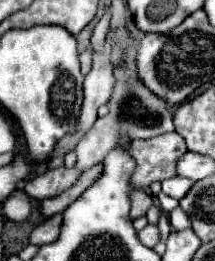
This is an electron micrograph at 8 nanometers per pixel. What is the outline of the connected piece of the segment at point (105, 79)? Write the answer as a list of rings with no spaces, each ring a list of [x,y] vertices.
[[[108,50],[92,52],[92,68],[84,78],[84,104],[78,118],[78,132],[68,134],[56,148],[56,154],[66,154],[72,150],[80,138],[92,128],[96,120],[96,110],[110,100],[110,90],[114,88],[114,64],[110,62]]]

